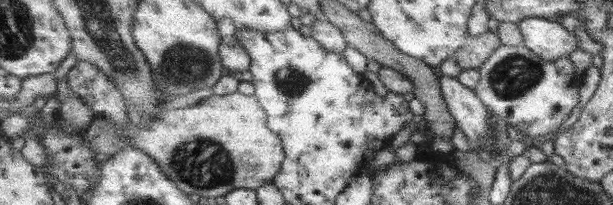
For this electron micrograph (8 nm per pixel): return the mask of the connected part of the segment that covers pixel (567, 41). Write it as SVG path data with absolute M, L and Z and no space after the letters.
M539 17L526 18L519 24L524 36L524 45L544 61L558 61L569 57L578 48L575 32L554 20Z

